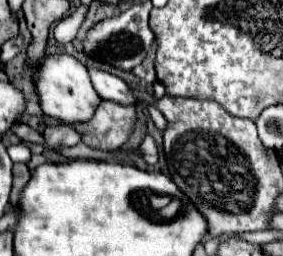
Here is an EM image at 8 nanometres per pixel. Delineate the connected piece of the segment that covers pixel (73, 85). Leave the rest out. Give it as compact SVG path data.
M57 53L57 55L45 57L35 69L33 87L35 87L35 95L39 99L41 111L45 115L55 117L65 123L89 121L97 109L97 103L101 103L101 97L93 89L85 65L69 53Z

